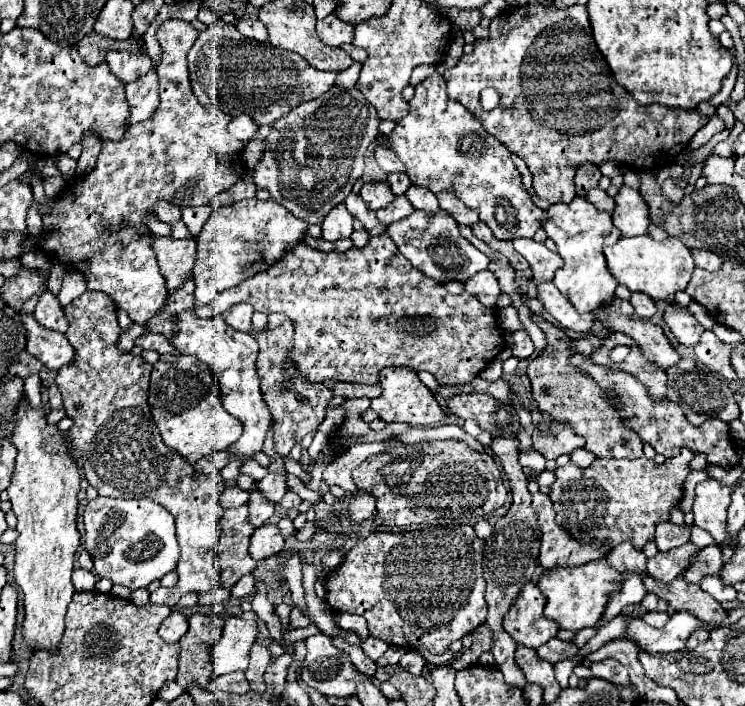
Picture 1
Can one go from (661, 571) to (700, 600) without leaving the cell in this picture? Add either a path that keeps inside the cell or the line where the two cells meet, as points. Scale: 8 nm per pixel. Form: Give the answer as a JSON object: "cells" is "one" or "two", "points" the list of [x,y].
{"cells":"two","points":[[646,571],[652,577],[654,577],[656,581],[660,581],[660,583],[665,584],[671,583],[674,579],[681,578],[682,576]]}

